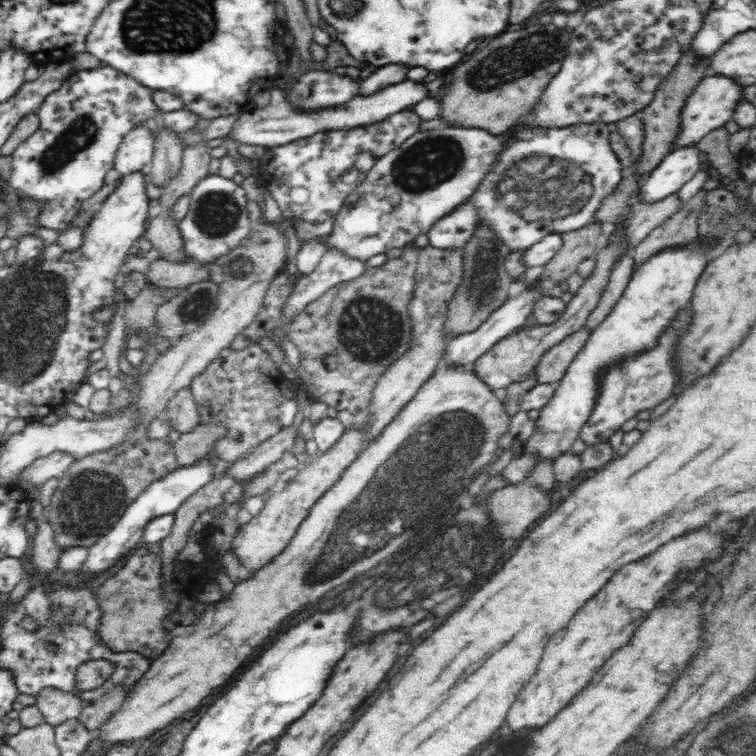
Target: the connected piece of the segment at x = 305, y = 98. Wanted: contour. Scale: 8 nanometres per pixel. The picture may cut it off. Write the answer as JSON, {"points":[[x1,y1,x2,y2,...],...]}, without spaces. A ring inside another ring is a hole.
{"points":[[306,72,292,86,288,100,292,108,322,110,336,104,344,104,345,101,352,101,354,97,362,95,360,88,362,80,353,80,348,75,340,76,335,72]]}

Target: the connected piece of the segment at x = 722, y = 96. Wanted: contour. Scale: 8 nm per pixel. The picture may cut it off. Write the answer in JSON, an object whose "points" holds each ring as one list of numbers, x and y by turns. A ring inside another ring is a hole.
{"points":[[711,74,702,80,697,88,694,88,691,96,688,96,687,103,684,104,682,113,682,132,673,141,671,152,676,152,680,148,696,147,698,142,702,142,704,136,723,128,724,124,732,119,732,114,738,106,740,100,744,100,743,86,739,85,734,78]]}

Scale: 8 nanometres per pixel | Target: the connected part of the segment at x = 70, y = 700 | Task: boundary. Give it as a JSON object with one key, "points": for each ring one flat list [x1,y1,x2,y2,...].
{"points":[[53,687,44,688,36,696,35,706,40,709,44,722,58,726,66,720,79,718,86,702,70,692,60,691]]}

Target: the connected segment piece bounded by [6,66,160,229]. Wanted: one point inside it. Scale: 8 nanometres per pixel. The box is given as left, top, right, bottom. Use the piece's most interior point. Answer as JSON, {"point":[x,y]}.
{"point":[82,125]}

